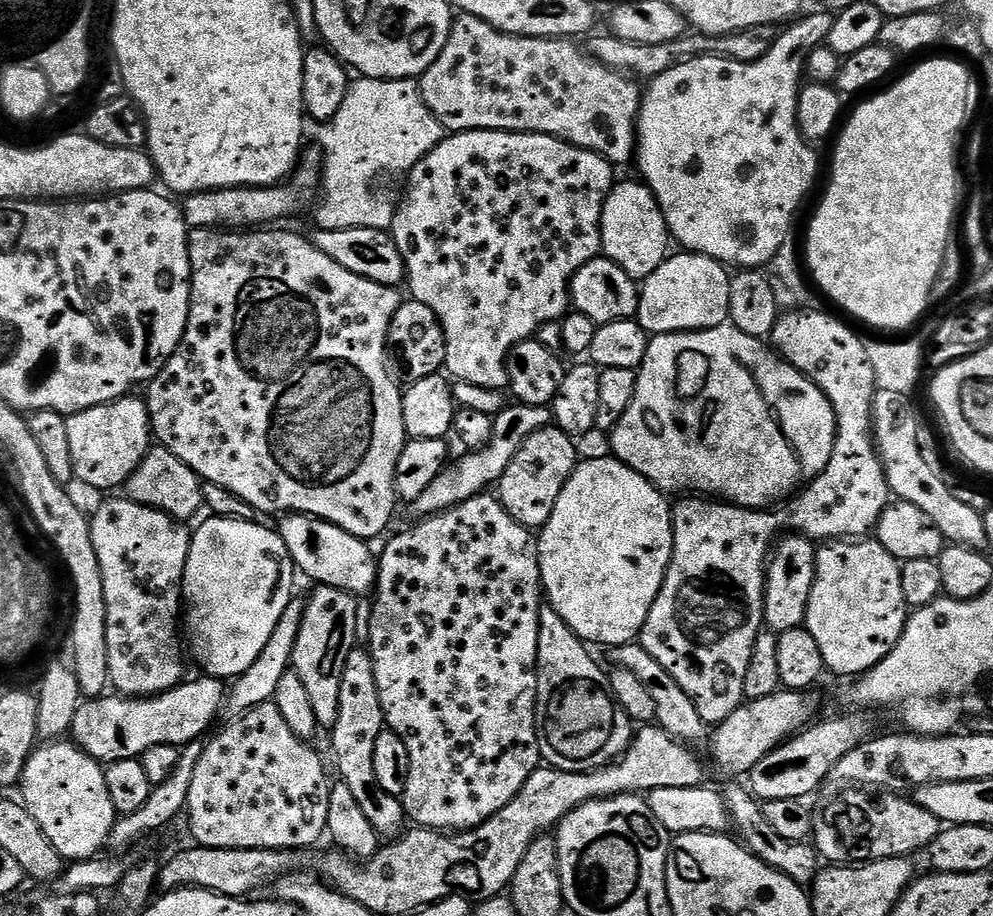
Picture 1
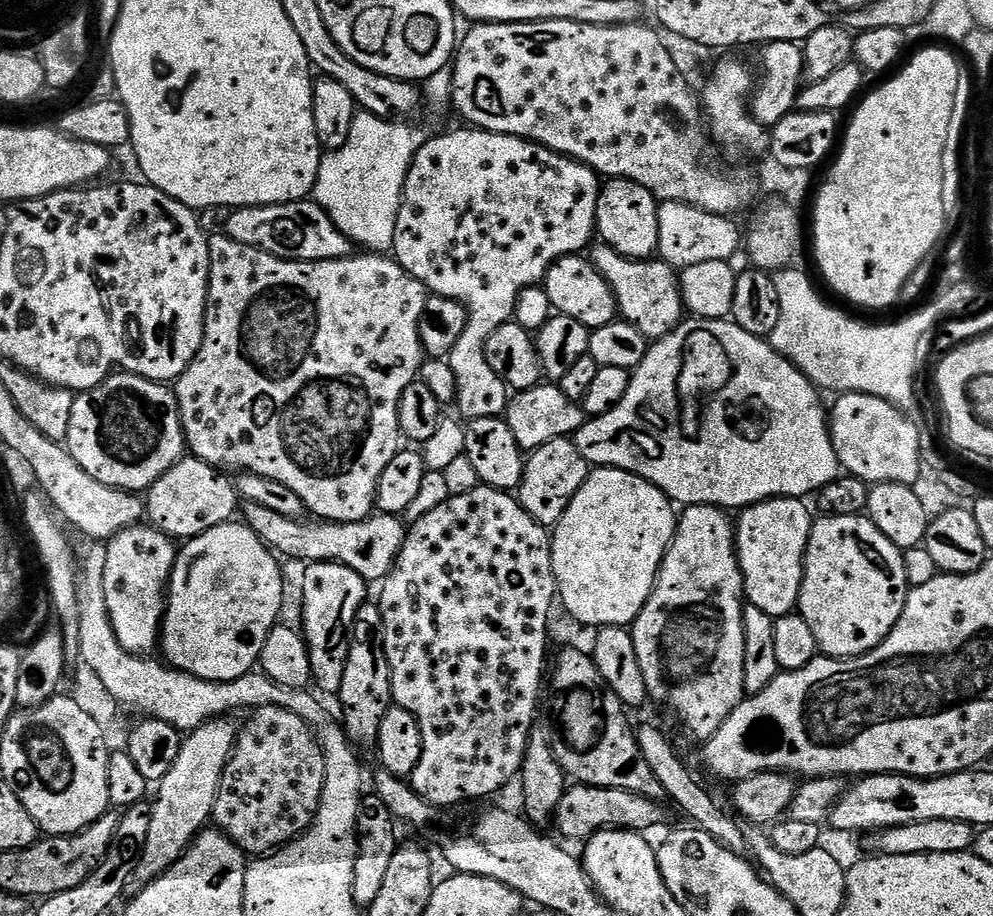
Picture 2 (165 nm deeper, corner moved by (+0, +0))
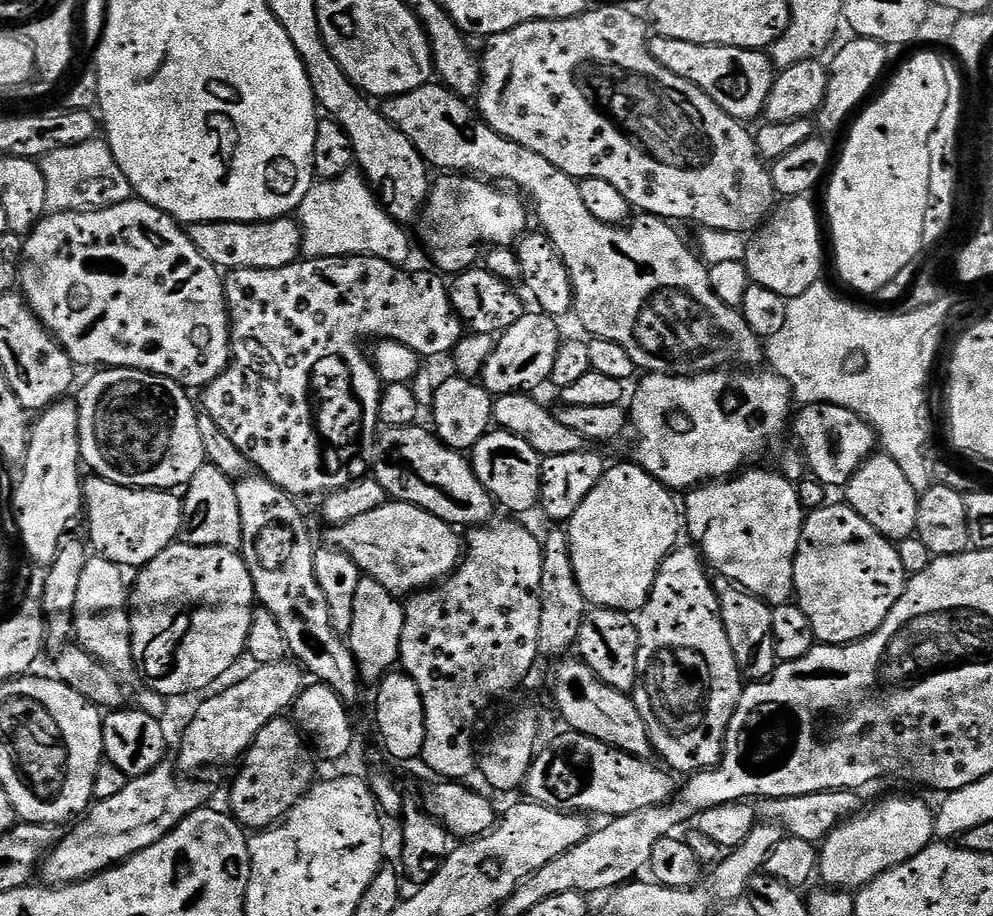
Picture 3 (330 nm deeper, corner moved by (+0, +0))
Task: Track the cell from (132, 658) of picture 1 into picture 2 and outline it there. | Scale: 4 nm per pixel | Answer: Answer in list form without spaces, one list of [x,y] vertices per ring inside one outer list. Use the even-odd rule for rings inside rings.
[[[151,526],[122,530],[107,541],[107,545],[104,585],[108,617],[114,626],[114,634],[118,634],[118,642],[122,642],[126,651],[147,657],[157,651],[160,642],[168,581],[172,579],[172,568],[178,555],[177,545],[173,537]]]

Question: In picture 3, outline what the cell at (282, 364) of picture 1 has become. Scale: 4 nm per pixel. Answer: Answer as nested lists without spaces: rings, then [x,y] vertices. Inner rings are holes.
[[[322,256],[304,258],[290,266],[282,266],[274,270],[258,270],[257,268],[234,268],[224,276],[224,296],[228,299],[228,314],[232,330],[232,354],[225,368],[214,382],[202,389],[204,405],[202,410],[218,422],[218,427],[226,433],[226,438],[246,454],[249,465],[265,480],[274,482],[282,491],[293,498],[300,496],[316,496],[337,492],[365,479],[378,459],[378,431],[380,423],[380,394],[382,381],[376,372],[376,365],[366,353],[360,349],[360,340],[393,340],[402,346],[410,346],[421,358],[428,356],[447,357],[456,347],[466,329],[460,323],[460,316],[452,308],[452,297],[449,285],[443,275],[432,272],[404,272],[403,267],[386,262],[377,256]]]

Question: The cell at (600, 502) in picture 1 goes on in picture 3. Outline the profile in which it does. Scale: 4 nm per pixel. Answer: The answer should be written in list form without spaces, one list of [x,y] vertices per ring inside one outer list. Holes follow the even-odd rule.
[[[634,462],[628,464],[616,464],[607,469],[604,477],[598,482],[598,486],[586,498],[586,502],[582,502],[582,506],[578,506],[578,510],[572,516],[572,519],[567,521],[566,531],[571,542],[572,561],[574,562],[575,574],[579,580],[579,586],[584,597],[587,598],[589,605],[597,608],[613,608],[619,612],[627,612],[629,614],[639,613],[643,608],[644,603],[648,601],[648,596],[652,592],[652,587],[656,581],[656,575],[660,569],[660,564],[670,553],[677,547],[680,532],[682,536],[682,508],[676,505],[676,500],[671,491],[665,488],[660,481],[652,477],[645,468],[640,468]]]

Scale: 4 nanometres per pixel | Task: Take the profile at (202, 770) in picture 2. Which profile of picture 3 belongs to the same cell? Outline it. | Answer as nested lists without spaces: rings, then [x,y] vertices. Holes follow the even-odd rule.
[[[291,659],[273,664],[262,664],[253,669],[253,672],[245,680],[240,680],[237,684],[222,689],[217,696],[201,702],[196,717],[189,722],[188,729],[185,730],[184,737],[180,740],[178,768],[181,773],[196,774],[199,773],[196,772],[199,768],[220,768],[223,764],[232,763],[235,765],[254,742],[258,730],[262,730],[262,726],[266,726],[266,722],[283,717],[287,713],[284,711],[299,698],[300,691],[304,688],[306,673],[299,663],[293,662]]]

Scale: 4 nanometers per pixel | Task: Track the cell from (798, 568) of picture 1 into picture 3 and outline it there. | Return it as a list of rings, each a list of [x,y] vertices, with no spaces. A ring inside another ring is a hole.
[[[748,472],[737,474],[727,480],[718,480],[702,484],[698,488],[691,489],[687,493],[688,508],[686,504],[686,532],[692,535],[691,543],[702,553],[705,561],[713,569],[714,567],[720,571],[719,575],[725,580],[731,580],[733,584],[740,585],[745,588],[751,596],[756,596],[769,606],[778,604],[787,604],[793,599],[796,587],[794,586],[794,562],[796,561],[796,551],[798,550],[798,542],[802,538],[802,530],[804,529],[804,517],[806,515],[806,507],[800,501],[800,492],[796,489],[797,485],[789,480],[787,476],[776,472]]]

